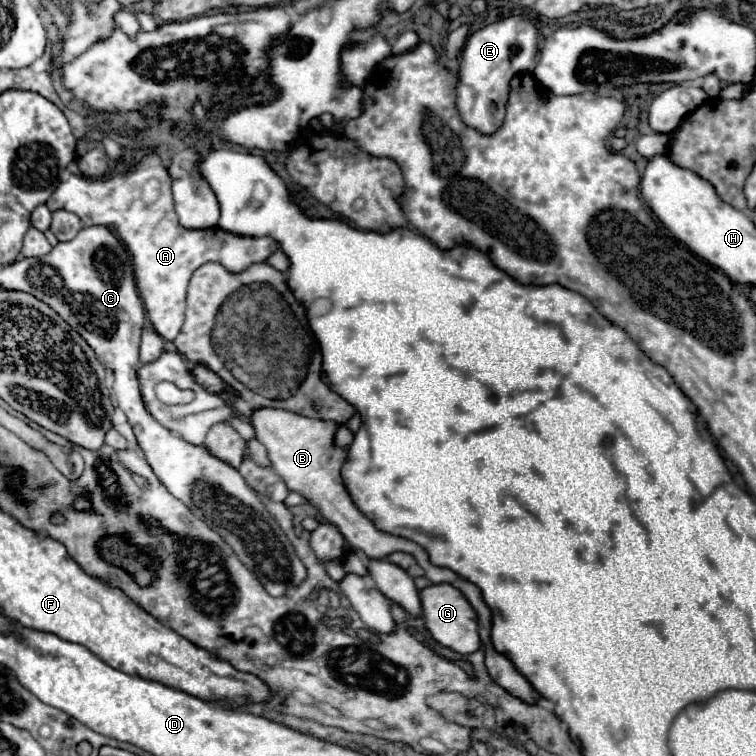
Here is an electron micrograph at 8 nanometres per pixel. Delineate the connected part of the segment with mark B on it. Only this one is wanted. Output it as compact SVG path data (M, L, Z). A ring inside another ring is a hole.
M261 408L251 416L251 424L255 428L257 440L267 448L273 470L285 480L289 490L303 494L313 506L317 506L321 510L321 514L325 516L325 520L335 524L341 530L341 534L345 536L345 540L349 542L351 548L361 548L369 558L385 558L385 556L389 556L391 552L397 552L397 550L407 552L407 554L415 556L419 566L425 570L425 576L433 584L457 586L457 590L461 590L465 594L465 598L469 600L473 610L477 610L479 636L481 636L481 642L483 642L483 648L485 648L485 666L487 666L491 678L499 686L509 690L511 694L519 696L521 700L525 700L525 702L535 700L537 694L531 688L531 684L517 672L513 662L507 656L499 654L491 644L491 610L483 602L481 590L475 584L471 584L469 580L457 576L453 570L433 566L429 562L427 550L423 550L417 542L401 538L401 536L385 534L383 530L377 530L377 526L373 526L373 522L369 522L369 518L365 518L365 514L361 514L361 510L357 510L357 504L349 498L349 492L345 490L345 484L343 484L343 478L341 478L341 468L347 462L347 452L341 446L335 444L335 434L337 434L337 428L339 428L335 422L307 418L307 416L287 412L287 410Z

